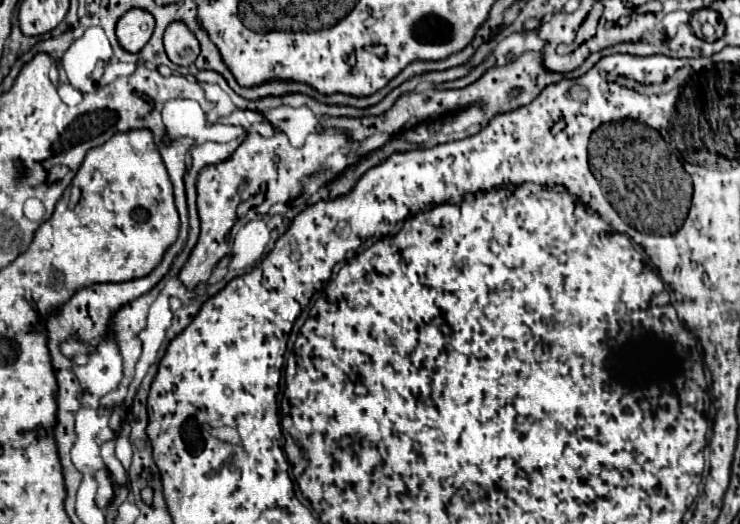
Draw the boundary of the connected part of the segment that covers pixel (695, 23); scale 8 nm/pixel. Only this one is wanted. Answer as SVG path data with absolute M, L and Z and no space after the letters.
M700 9L700 11L694 11L694 13L692 13L690 27L694 29L696 37L700 37L700 39L704 39L704 33L702 33L702 25L704 25L704 23L710 23L710 25L714 27L716 37L722 37L722 33L724 33L724 23L722 23L722 19L720 19L720 15L718 15L716 11L712 11L712 9Z

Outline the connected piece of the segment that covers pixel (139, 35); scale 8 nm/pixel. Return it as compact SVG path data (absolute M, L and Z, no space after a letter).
M130 9L128 13L124 13L124 17L120 17L116 25L120 45L130 53L138 53L152 37L154 23L156 21L152 13L148 13L146 9Z

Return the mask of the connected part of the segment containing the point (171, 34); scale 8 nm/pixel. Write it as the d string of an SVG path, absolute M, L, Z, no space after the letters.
M172 21L166 27L164 45L166 45L166 55L170 57L170 61L184 67L190 67L200 53L198 39L182 21Z

